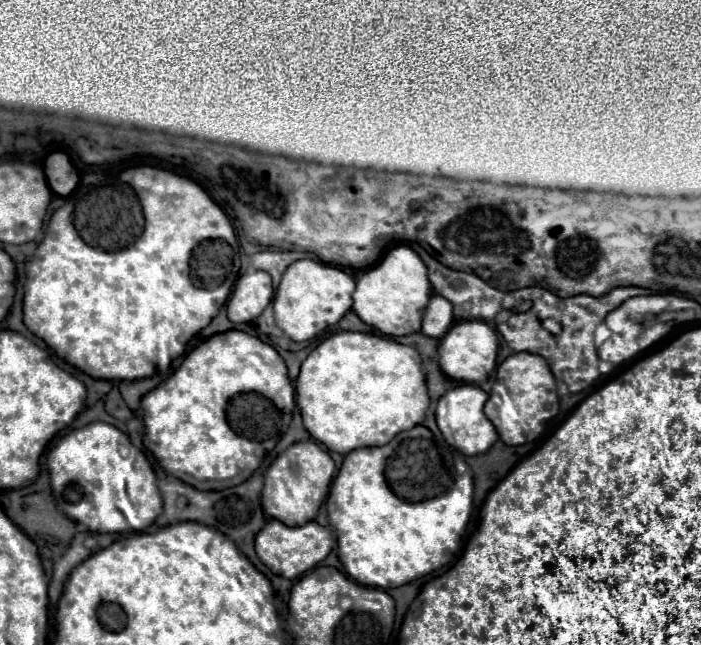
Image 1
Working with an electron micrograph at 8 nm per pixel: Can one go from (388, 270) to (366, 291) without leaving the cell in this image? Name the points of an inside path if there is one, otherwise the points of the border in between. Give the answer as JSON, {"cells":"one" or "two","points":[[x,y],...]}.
{"cells":"one","points":[[383,289]]}

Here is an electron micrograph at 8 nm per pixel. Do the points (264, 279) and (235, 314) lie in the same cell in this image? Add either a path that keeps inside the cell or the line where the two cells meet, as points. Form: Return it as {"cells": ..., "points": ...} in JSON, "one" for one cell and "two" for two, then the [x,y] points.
{"cells":"one","points":[[235,302]]}

